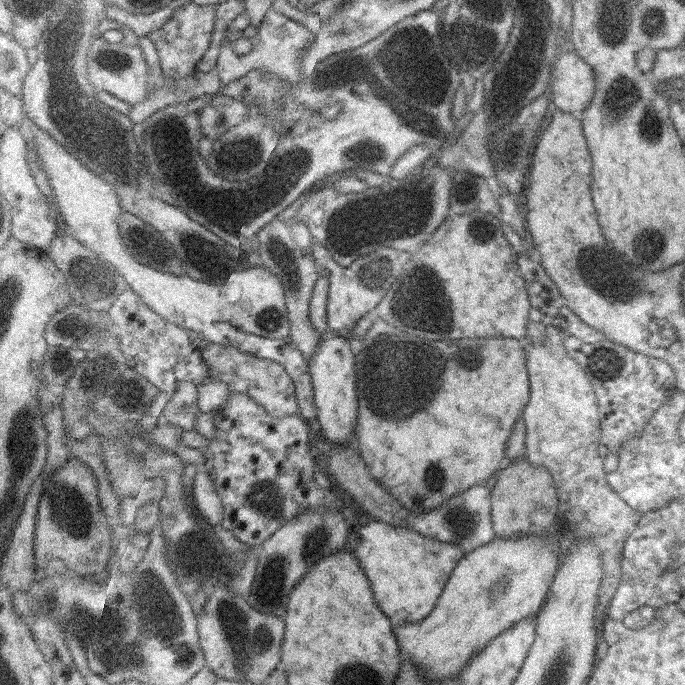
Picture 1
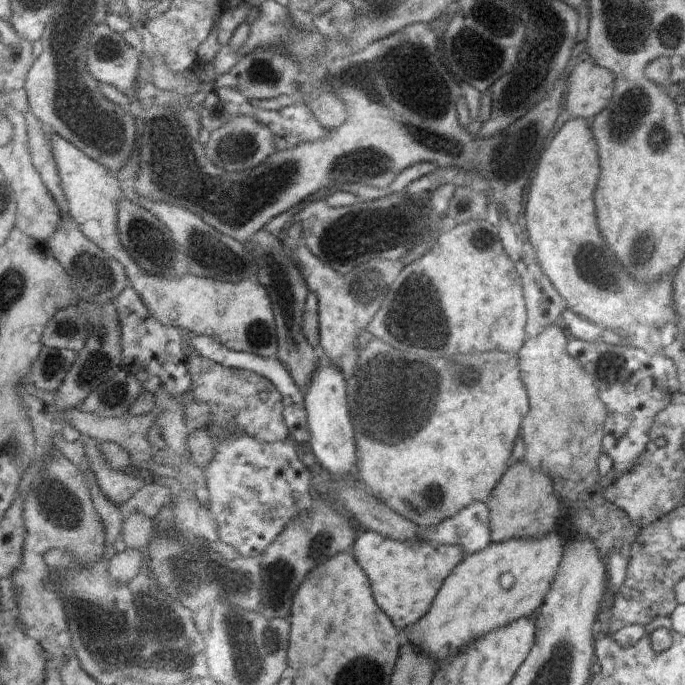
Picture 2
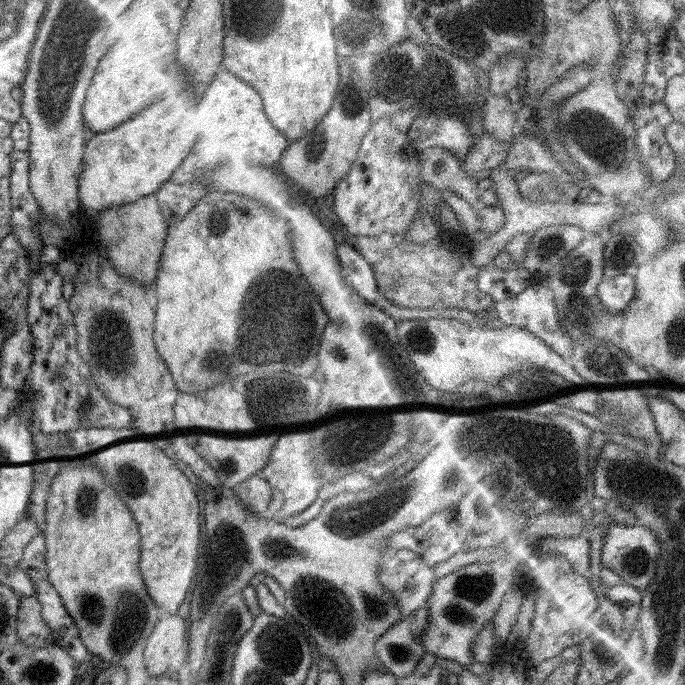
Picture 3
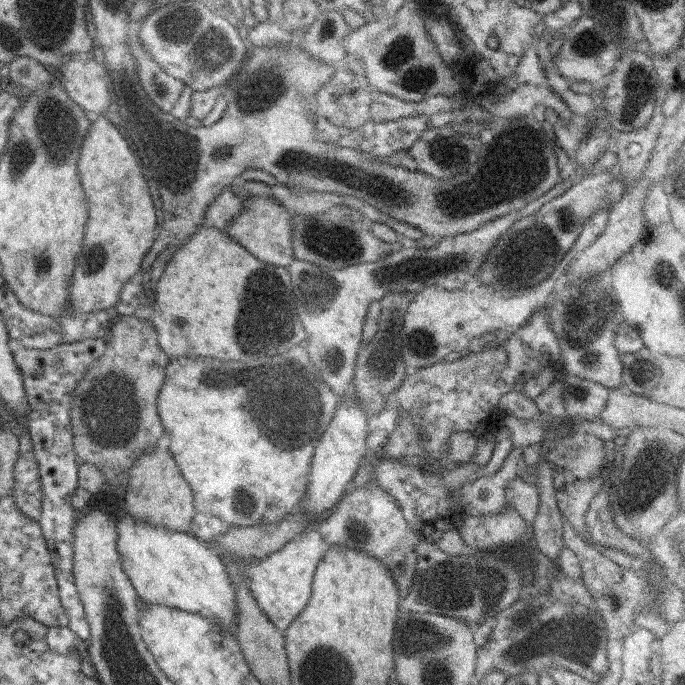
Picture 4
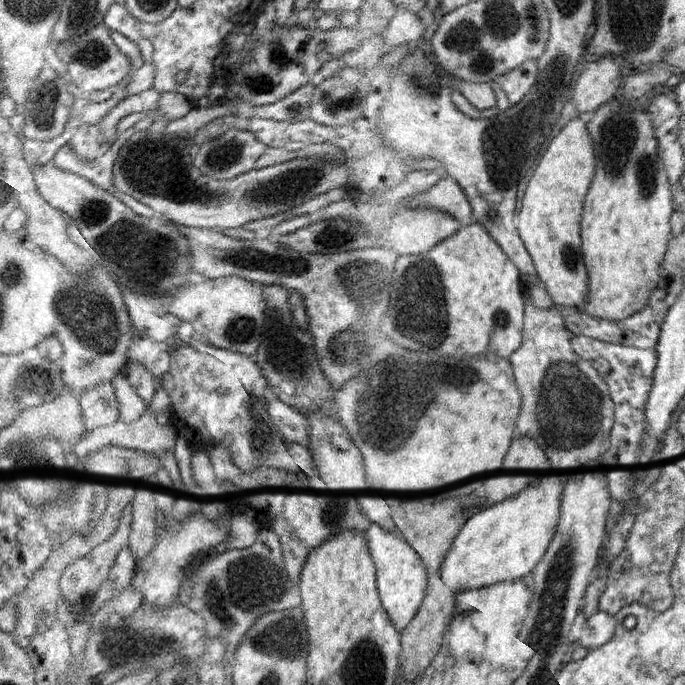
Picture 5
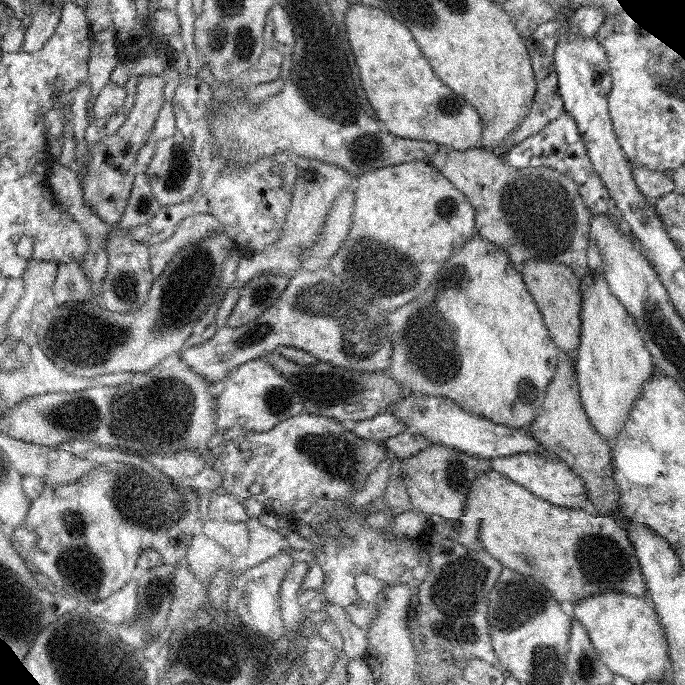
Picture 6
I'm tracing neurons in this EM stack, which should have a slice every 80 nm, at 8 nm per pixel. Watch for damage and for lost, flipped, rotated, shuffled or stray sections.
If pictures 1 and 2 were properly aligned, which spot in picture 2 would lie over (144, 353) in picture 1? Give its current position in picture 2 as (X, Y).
(137, 353)

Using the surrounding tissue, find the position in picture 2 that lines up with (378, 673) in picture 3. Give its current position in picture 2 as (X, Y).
(377, 13)

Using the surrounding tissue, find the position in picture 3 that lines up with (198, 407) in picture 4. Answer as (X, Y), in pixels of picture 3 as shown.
(192, 331)

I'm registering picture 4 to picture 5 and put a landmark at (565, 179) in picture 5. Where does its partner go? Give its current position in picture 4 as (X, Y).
(104, 178)

